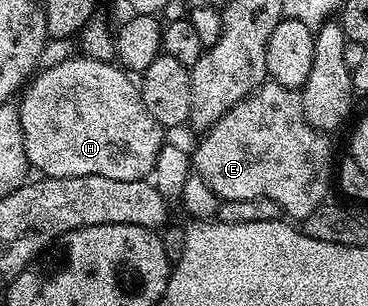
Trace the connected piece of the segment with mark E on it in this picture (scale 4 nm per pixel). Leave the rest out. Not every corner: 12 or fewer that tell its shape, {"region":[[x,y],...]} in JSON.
{"region":[[264,82],[198,139],[220,201],[302,222],[333,188],[332,137]]}

